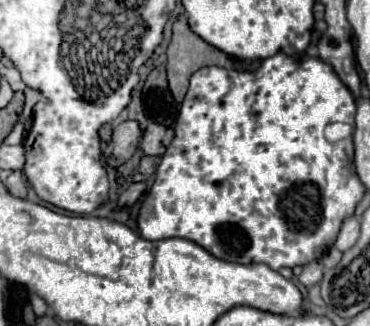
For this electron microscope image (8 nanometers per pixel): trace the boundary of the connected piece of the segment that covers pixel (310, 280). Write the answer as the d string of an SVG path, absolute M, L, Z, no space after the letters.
M313 260L313 264L303 266L303 272L297 276L297 282L301 282L305 288L317 284L323 278L323 264L319 260Z

